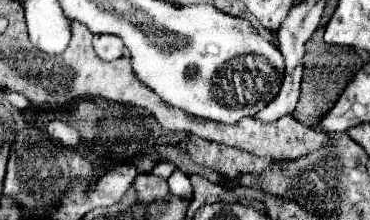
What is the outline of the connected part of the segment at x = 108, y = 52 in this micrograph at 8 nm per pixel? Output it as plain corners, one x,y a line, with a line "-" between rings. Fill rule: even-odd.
93,35
93,49
103,61
115,61
125,53
125,45
115,35

